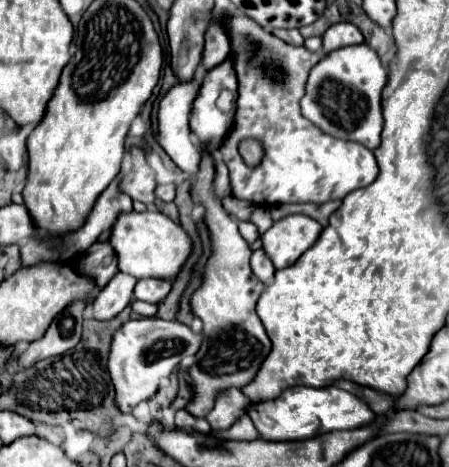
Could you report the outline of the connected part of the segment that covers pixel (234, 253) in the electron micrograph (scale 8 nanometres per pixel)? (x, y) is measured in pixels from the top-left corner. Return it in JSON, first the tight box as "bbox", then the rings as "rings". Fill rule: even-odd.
{"bbox":[187,153,271,417],"rings":[[[203,153],[201,169],[197,173],[197,181],[193,185],[193,193],[199,195],[201,203],[207,207],[205,223],[211,231],[213,255],[205,265],[205,279],[201,289],[195,291],[191,297],[193,313],[203,321],[203,345],[195,355],[195,363],[189,367],[189,379],[193,383],[193,399],[187,405],[187,411],[195,417],[205,417],[221,391],[231,387],[243,389],[247,383],[253,381],[257,369],[261,367],[263,359],[271,351],[271,341],[265,333],[261,319],[255,313],[255,303],[263,293],[265,285],[257,281],[249,267],[251,259],[251,245],[241,237],[235,219],[211,197],[211,183],[213,183],[213,157]]]}

